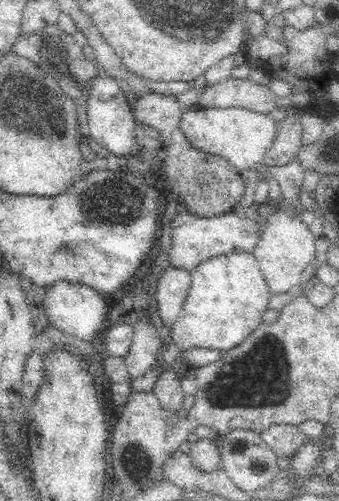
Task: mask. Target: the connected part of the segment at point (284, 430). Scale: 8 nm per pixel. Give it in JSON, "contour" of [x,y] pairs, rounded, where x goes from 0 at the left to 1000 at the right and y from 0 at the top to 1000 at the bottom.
{"contour":[[[805,846],[773,858],[767,866],[829,922],[858,912],[903,876],[882,848],[864,846]]]}

